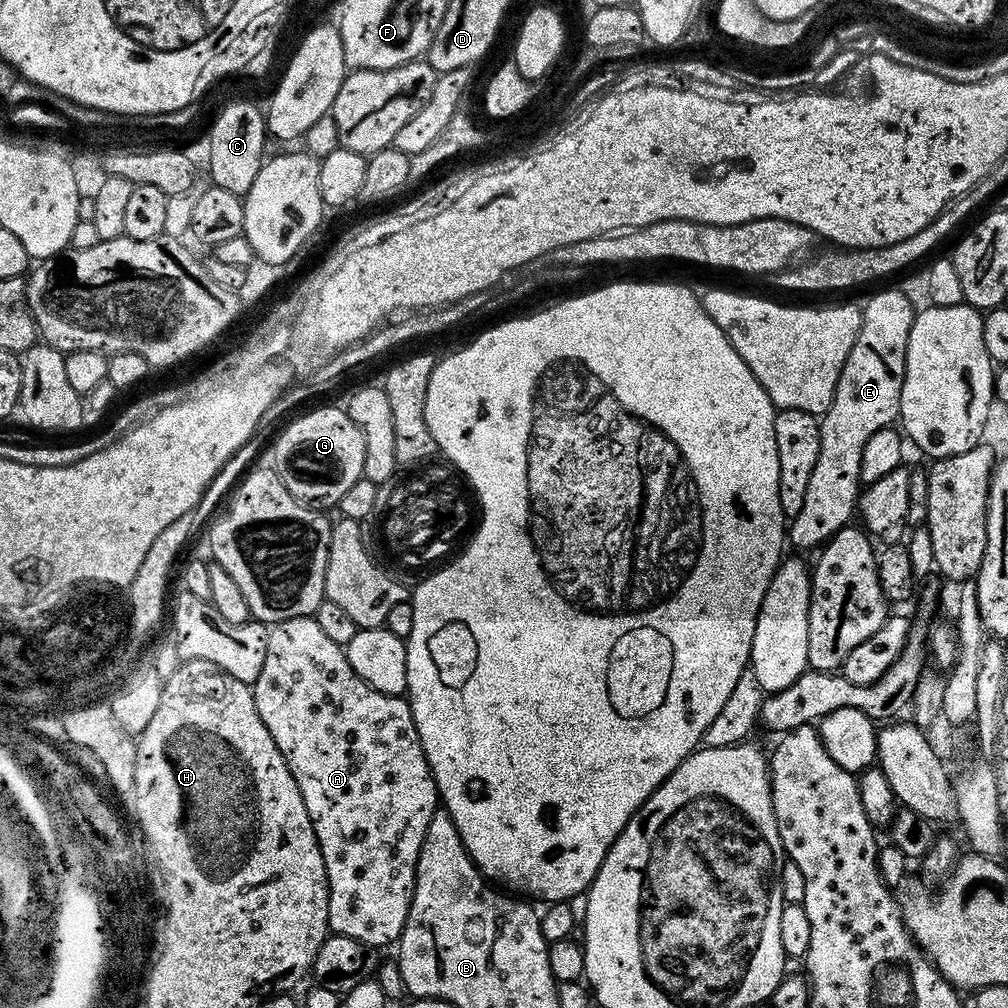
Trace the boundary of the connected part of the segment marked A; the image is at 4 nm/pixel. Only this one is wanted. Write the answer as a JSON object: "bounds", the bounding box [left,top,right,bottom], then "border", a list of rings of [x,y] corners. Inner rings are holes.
{"bounds":[252,615,438,950],"border":[[[315,615],[290,618],[269,627],[266,638],[266,662],[262,662],[262,674],[258,674],[256,683],[252,685],[252,693],[254,706],[258,706],[258,718],[262,718],[266,730],[270,730],[270,738],[274,738],[274,746],[278,746],[282,758],[286,758],[286,766],[290,774],[294,774],[294,782],[298,782],[302,802],[306,802],[306,814],[310,814],[310,822],[314,826],[314,834],[322,850],[322,862],[326,866],[328,879],[329,929],[337,936],[354,938],[377,950],[383,949],[383,944],[395,945],[406,924],[406,914],[410,910],[410,902],[414,894],[418,850],[422,850],[422,838],[426,838],[426,826],[430,826],[430,818],[438,810],[436,783],[424,757],[422,742],[418,738],[418,730],[407,699],[404,696],[387,696],[374,690],[366,682],[362,682],[362,678],[354,674],[342,645],[332,641],[319,628]]]}

